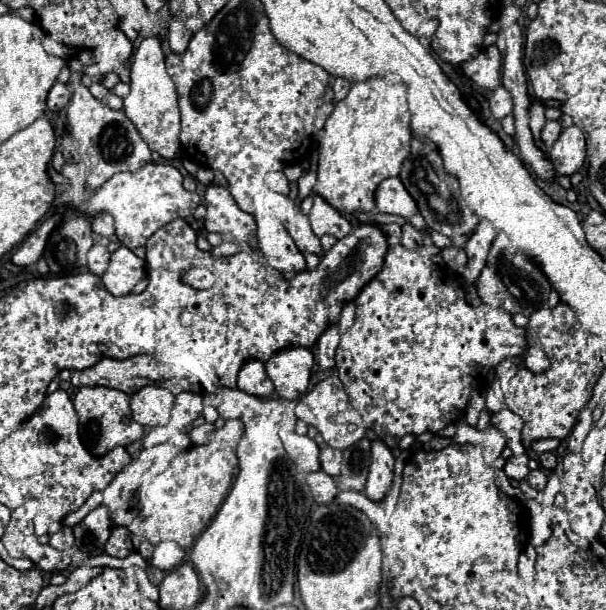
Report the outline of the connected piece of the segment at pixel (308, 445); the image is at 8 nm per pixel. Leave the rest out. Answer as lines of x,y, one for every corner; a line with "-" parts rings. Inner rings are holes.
281,431
281,441
283,441
285,451
289,453
289,457
299,467
299,471
311,473
311,471
319,471
321,469
321,459
319,459
321,449
311,437
299,435
295,431
293,433

